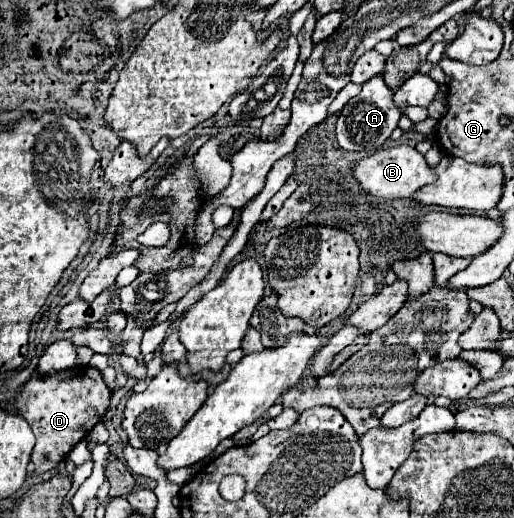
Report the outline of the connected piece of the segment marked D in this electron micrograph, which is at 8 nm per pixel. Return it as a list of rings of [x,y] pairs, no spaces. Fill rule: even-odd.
[[[76,365],[54,375],[34,375],[22,387],[16,407],[36,435],[36,445],[32,451],[34,473],[48,473],[56,469],[74,445],[86,439],[94,425],[102,421],[110,405],[110,395],[112,391],[104,383],[100,371],[90,365]]]

